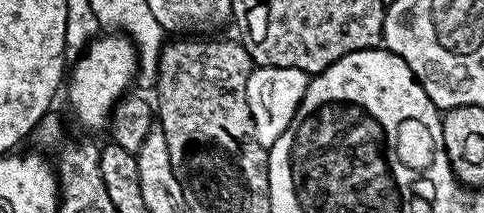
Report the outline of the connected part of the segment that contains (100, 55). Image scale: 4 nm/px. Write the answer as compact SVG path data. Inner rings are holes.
M107 33L93 40L87 50L74 60L69 78L65 83L65 95L71 102L71 111L83 127L99 131L111 122L111 113L115 104L132 90L137 79L139 57L135 44L122 33ZM132 83L132 87L131 87Z

